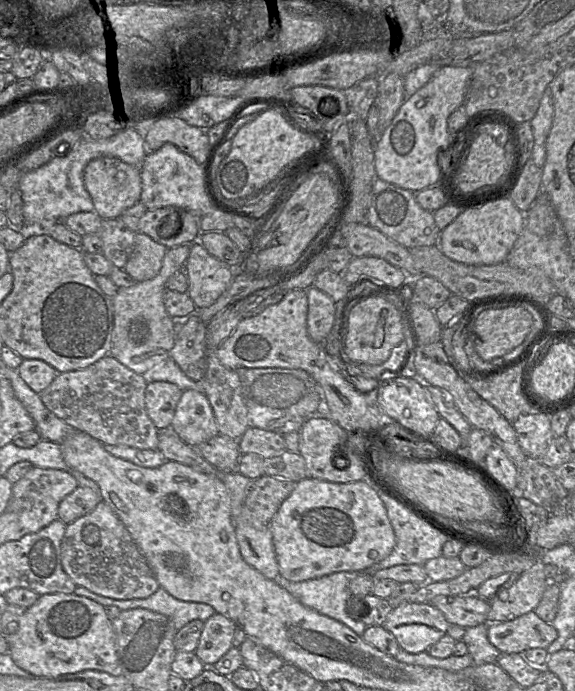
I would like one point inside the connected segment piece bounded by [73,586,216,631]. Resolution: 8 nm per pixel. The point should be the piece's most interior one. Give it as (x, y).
(180, 612)

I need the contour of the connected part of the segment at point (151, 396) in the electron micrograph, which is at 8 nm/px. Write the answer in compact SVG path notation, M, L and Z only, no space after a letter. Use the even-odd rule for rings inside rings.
M148 382L145 389L145 407L154 426L169 430L183 391L170 382Z

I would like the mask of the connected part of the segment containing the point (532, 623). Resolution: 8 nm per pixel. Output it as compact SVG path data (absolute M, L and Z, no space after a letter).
M530 611L511 621L489 623L488 639L500 653L522 653L532 648L544 648L553 643L557 630L552 624Z

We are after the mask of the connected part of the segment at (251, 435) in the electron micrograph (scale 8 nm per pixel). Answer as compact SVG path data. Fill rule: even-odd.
M253 427L245 431L238 443L241 454L255 453L264 459L278 456L286 450L283 435Z

